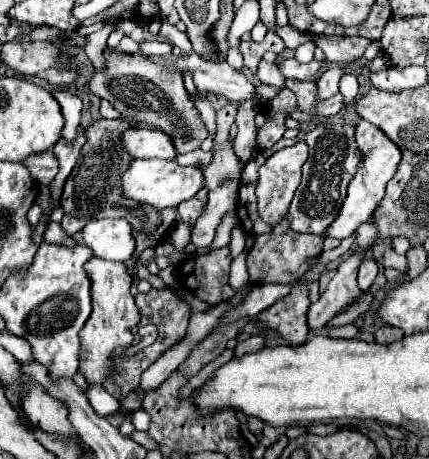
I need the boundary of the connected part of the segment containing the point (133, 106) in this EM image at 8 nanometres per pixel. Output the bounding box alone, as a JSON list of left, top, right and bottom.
[91,53,207,153]

